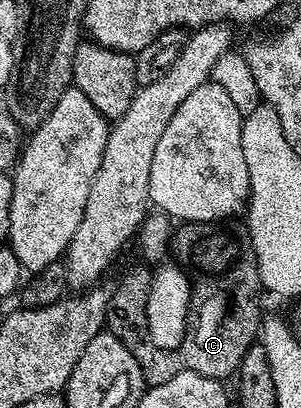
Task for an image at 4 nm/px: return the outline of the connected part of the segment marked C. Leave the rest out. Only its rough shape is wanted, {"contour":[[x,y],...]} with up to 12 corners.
{"contour":[[181,223],[183,343],[147,331],[148,272],[112,286],[108,332],[150,386],[232,378],[258,340],[261,276],[244,232]]}

